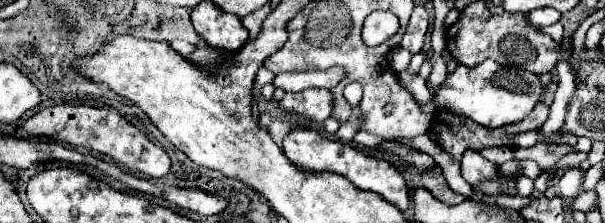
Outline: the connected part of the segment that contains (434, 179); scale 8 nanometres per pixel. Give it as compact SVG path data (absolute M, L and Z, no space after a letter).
M436 165L436 169L432 171L428 171L428 173L422 173L422 185L436 197L436 199L440 199L442 203L448 203L448 205L456 205L456 203L462 203L466 197L464 195L460 195L460 193L454 193L450 187L448 187L448 183L446 183L446 179L444 179L444 175L442 175L442 169Z

